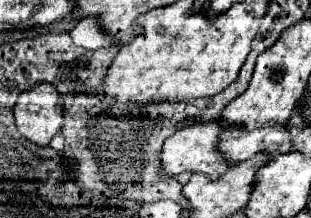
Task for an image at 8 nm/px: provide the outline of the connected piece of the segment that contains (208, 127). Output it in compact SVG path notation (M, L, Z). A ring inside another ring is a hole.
M221 119L217 121L201 121L201 123L193 123L187 129L177 131L175 135L171 135L161 151L161 165L163 165L163 175L179 175L183 171L187 173L205 173L209 179L219 179L219 175L223 175L229 167L229 161L225 159L225 155L219 151L219 137L223 131L235 131L241 125L223 125Z

